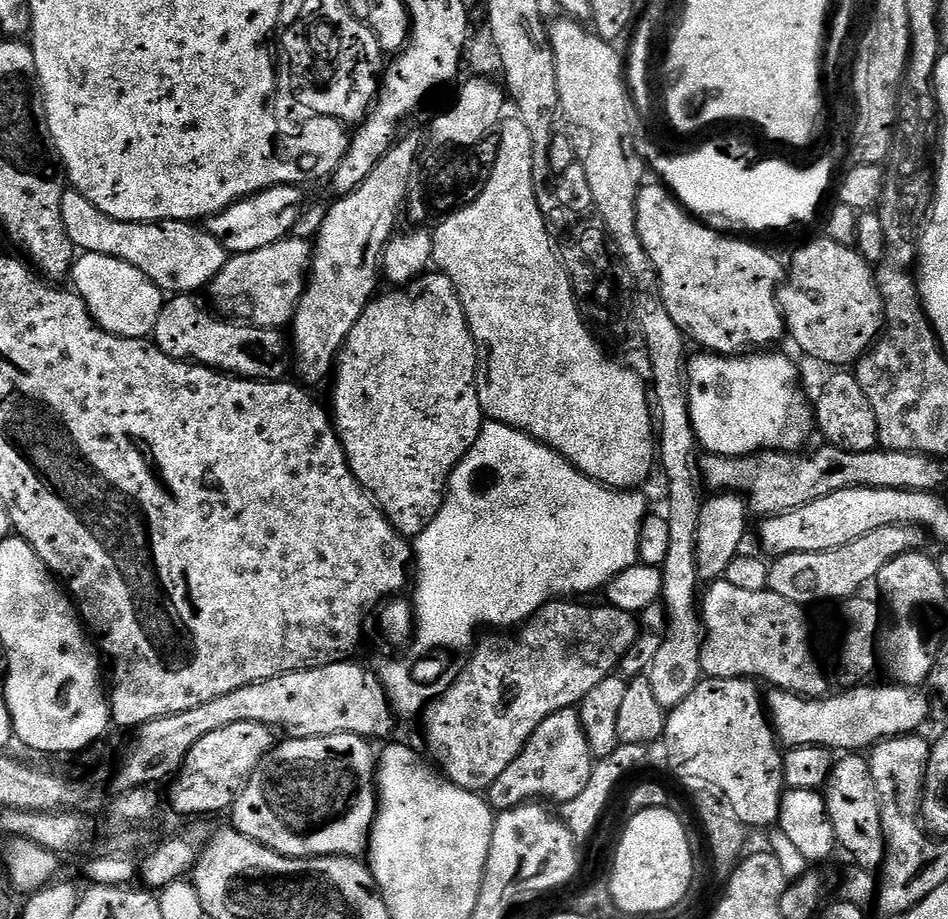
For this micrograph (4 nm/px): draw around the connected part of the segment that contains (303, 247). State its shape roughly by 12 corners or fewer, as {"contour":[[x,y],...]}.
{"contour":[[313,245],[233,255],[210,285],[225,317],[291,325]]}

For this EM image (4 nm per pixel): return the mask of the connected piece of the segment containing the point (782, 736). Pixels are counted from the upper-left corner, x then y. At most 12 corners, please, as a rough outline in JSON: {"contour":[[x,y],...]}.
{"contour":[[923,691],[767,693],[785,749],[860,754],[919,733]]}

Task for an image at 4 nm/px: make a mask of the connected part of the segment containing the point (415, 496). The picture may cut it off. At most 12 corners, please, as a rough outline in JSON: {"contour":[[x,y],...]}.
{"contour":[[428,296],[340,350],[353,481],[415,538],[480,436],[478,353]]}

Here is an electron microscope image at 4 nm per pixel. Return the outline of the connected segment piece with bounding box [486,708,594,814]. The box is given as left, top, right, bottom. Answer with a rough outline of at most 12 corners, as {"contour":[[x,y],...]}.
{"contour":[[576,708],[555,712],[486,790],[496,814],[564,805],[594,753]]}

